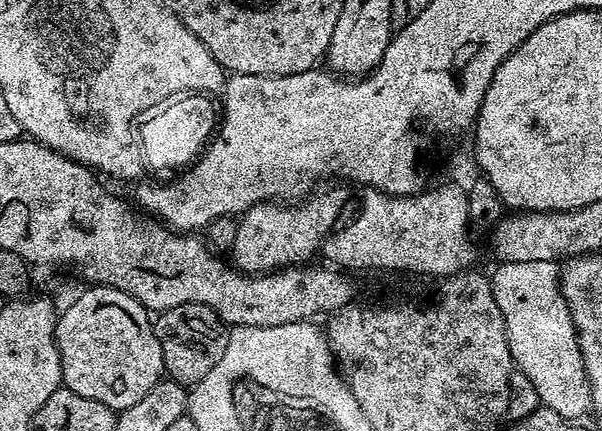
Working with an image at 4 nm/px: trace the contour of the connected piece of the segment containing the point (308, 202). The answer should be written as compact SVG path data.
M334 185L331 191L319 190L289 205L282 201L267 201L243 211L238 219L236 241L228 252L233 266L247 275L265 275L284 267L309 264L313 260L310 258L321 252L323 241L339 222L338 214L346 203L346 191L342 187L345 186Z

